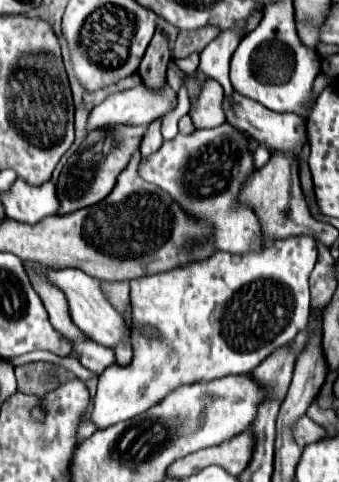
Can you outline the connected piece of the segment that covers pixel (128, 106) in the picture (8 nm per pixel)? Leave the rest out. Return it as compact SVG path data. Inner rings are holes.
M140 84L136 88L112 94L102 104L94 106L86 124L86 132L118 124L146 126L152 120L164 116L174 106L176 92L170 86L164 86L158 92L148 92Z

